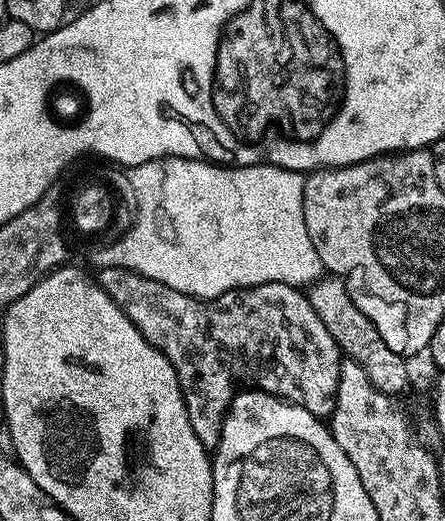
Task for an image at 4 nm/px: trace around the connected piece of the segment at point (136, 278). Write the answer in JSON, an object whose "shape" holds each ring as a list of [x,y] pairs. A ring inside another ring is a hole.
{"shape":[[[101,267],[98,272],[95,278],[101,288],[117,302],[123,313],[127,313],[145,340],[163,352],[167,361],[171,361],[179,377],[187,417],[191,417],[191,429],[201,436],[206,448],[216,448],[225,412],[242,389],[265,391],[318,417],[332,415],[343,352],[327,325],[323,325],[317,308],[313,306],[310,296],[305,296],[304,290],[286,283],[264,283],[229,291],[217,299],[196,299],[194,295],[184,295],[159,281],[151,281],[151,277],[143,277],[122,267]]]}

